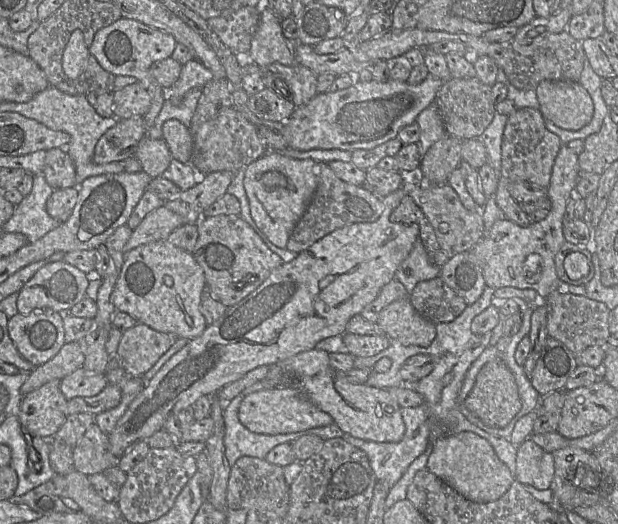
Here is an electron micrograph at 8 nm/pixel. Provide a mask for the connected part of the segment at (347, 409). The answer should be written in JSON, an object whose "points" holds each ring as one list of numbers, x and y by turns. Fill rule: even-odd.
{"points":[[312,349,306,352,299,353,295,356,292,356,290,358,287,358,283,361,280,361,276,364,272,365,265,365,265,366,260,366,257,367,251,371,249,371,247,374,245,374,242,378,239,380,236,380,232,383,227,384,224,386,219,392,218,396,221,401,225,401,226,403,230,402,233,398,235,398,237,395,240,395,241,392,246,389,247,387,251,386,252,384,264,380,264,379,271,379,272,381,278,381,278,385,280,385,279,388,290,388,290,389,297,389,300,391,303,395,305,395,308,399,310,399,320,410,326,412,328,415,330,415,334,423,345,433,350,434,351,436,355,438,359,438,362,440,367,440,367,441,373,441,373,442,399,442,404,434,405,434,405,424,402,418,401,410,398,405,398,403,394,400,394,398,390,395,387,389,382,389,382,388,376,388,369,386,367,384,355,384,355,383,350,383,346,381,345,379,341,378,338,376,338,373,344,373,344,372,337,372,333,370,330,366,329,362,329,353,324,351,324,350,317,350,317,349]]}

